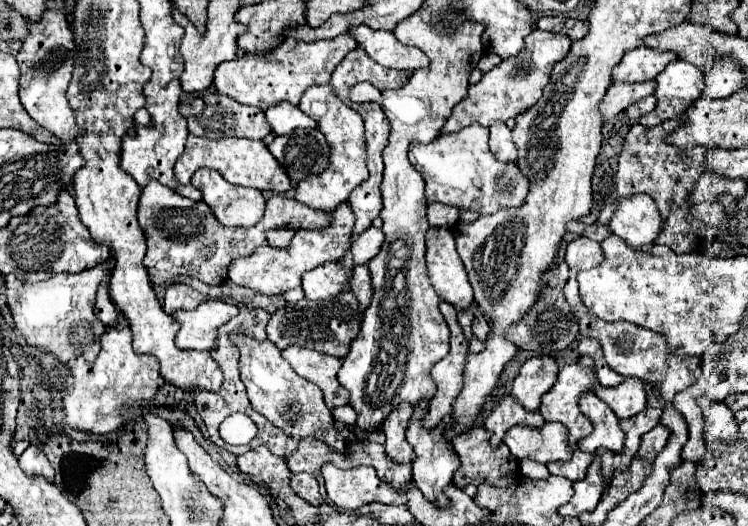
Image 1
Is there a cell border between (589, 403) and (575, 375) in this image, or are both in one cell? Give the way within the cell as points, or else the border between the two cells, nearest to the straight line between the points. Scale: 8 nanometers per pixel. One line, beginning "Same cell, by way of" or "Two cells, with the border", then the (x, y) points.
Two cells, with the border (576, 446), (580, 438), (589, 436), (593, 430), (590, 420), (582, 414), (578, 406), (578, 400), (583, 393), (593, 391)

